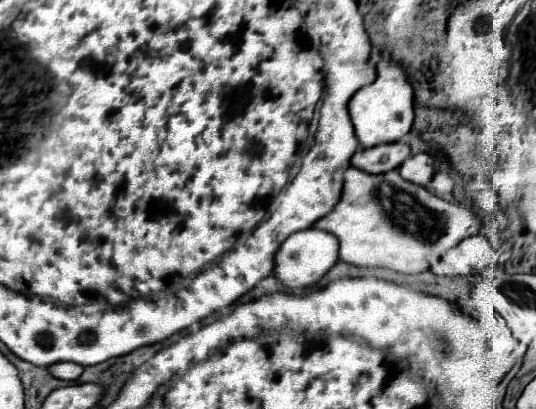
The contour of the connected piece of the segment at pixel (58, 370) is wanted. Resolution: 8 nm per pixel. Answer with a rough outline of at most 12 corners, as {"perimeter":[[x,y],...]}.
{"perimeter":[[57,362],[49,372],[59,380],[77,380],[81,364]]}

